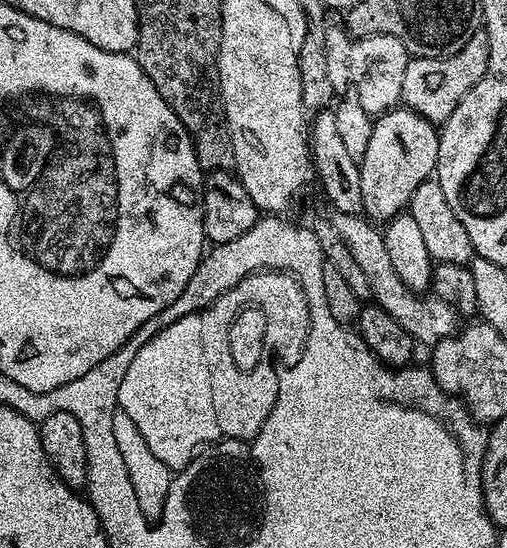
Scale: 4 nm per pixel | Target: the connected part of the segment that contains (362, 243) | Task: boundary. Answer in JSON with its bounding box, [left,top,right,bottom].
[332,214,459,345]

